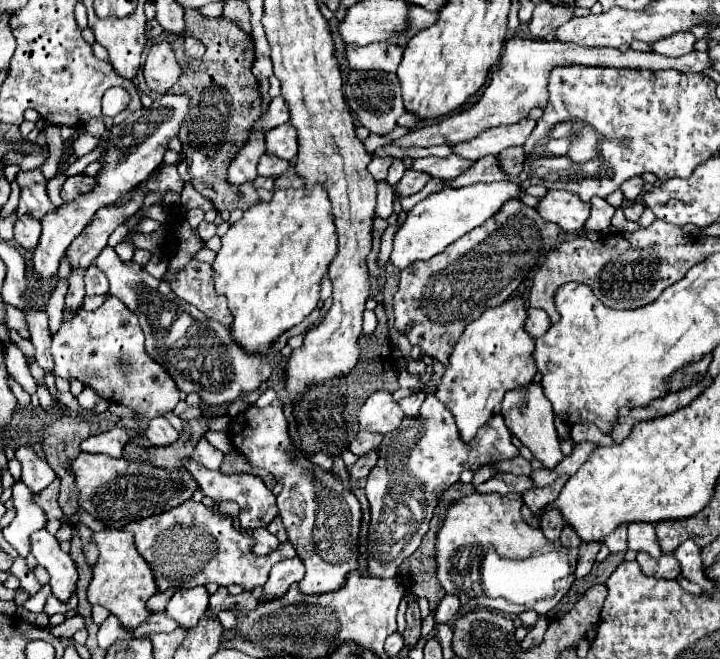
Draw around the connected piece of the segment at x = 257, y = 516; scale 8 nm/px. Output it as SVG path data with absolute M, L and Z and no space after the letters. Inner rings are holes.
M185 460L185 468L197 478L199 488L203 490L203 494L207 498L211 498L215 504L227 502L227 500L235 500L241 508L239 512L239 522L243 530L255 530L255 528L267 528L269 522L277 516L277 502L275 502L275 494L265 486L265 482L259 476L253 474L223 474L219 470L207 470L205 466L201 466L195 460Z

